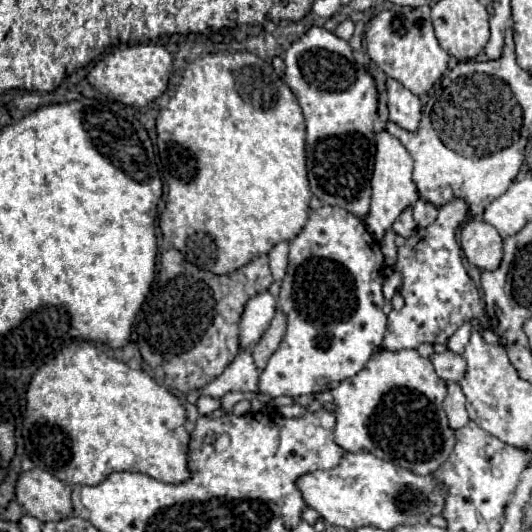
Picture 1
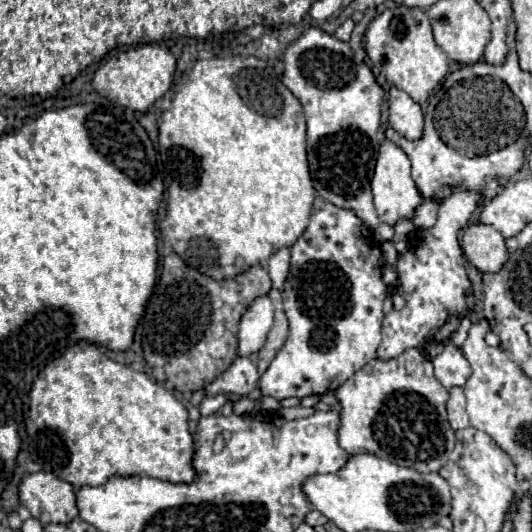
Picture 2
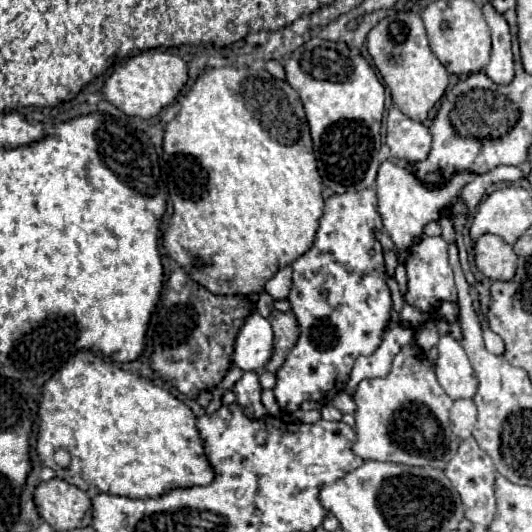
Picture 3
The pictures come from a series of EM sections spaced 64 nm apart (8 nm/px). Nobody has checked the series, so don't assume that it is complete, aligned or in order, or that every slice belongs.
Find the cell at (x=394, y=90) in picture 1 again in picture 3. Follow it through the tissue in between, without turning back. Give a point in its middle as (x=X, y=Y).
(x=408, y=139)

